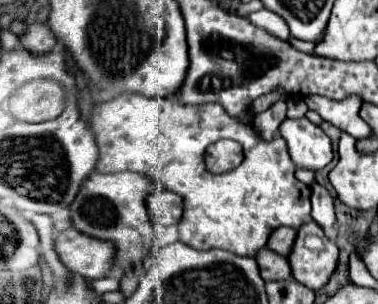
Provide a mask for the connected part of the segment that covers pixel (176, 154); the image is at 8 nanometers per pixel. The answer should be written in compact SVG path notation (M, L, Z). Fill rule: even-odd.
M120 94L112 102L100 104L92 110L90 126L94 130L100 160L96 164L98 172L138 172L152 178L160 188L170 190L184 200L184 214L178 222L178 240L200 248L220 248L240 256L254 256L260 248L266 246L270 232L278 226L300 226L310 222L310 188L296 180L296 166L290 160L288 146L282 136L264 140L254 132L252 126L240 122L238 118L226 114L220 104L180 104L164 98L144 98L138 94ZM222 138L234 138L244 148L244 160L238 168L212 174L202 162L202 150L208 144L214 144Z

